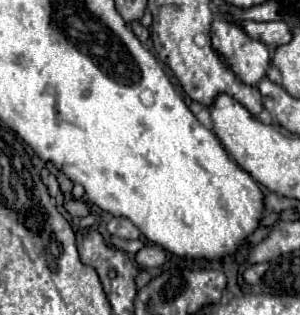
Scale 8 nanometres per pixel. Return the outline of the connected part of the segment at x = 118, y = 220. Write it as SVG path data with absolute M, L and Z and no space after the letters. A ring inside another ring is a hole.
M112 217L108 223L108 231L110 231L110 235L122 237L122 239L138 239L140 237L138 227L126 217Z

